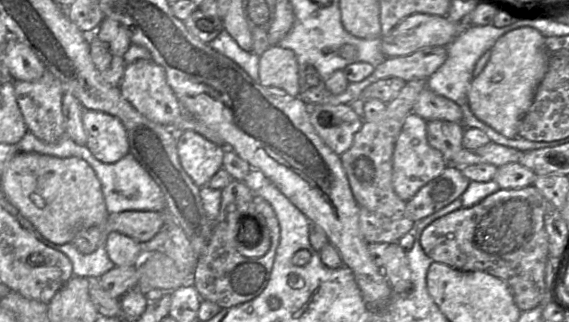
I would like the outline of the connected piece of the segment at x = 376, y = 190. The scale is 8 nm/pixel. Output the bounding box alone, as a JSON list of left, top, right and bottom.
[340,80,427,243]

